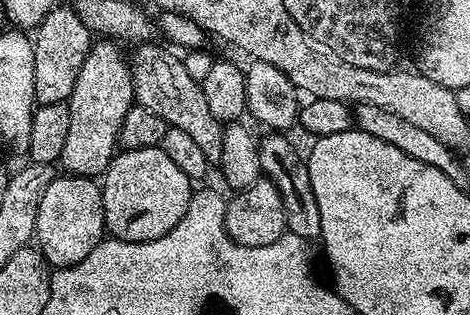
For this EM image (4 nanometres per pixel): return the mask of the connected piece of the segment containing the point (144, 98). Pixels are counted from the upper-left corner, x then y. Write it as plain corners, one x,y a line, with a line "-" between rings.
145,42
134,49
134,55
131,54
135,104
160,115
167,126
187,132
200,147
207,164
212,167
219,166
223,146
223,122
211,114
201,82
191,79
181,58
176,53
170,53
172,51
169,48
166,49
158,46
158,43

